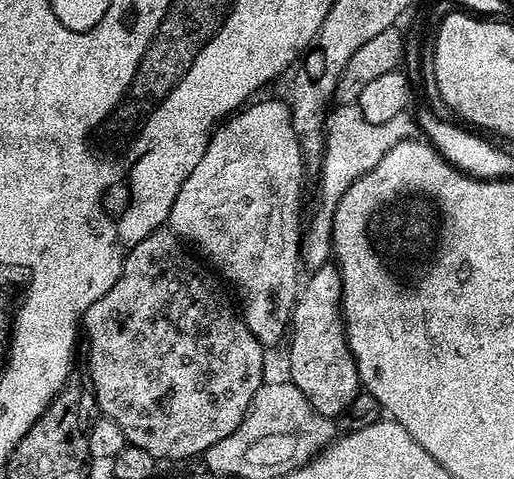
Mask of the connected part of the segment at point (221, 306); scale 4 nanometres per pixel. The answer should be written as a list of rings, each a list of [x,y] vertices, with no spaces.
[[[160,229],[149,233],[149,237],[145,237],[145,241],[137,241],[137,245],[133,245],[133,249],[125,257],[121,277],[117,277],[113,289],[109,289],[109,293],[105,293],[105,297],[101,297],[101,301],[93,301],[93,305],[89,305],[89,309],[83,315],[81,327],[85,335],[87,331],[87,347],[91,350],[87,355],[85,367],[91,376],[91,384],[95,390],[96,408],[106,418],[117,421],[117,425],[121,425],[121,433],[130,446],[145,449],[145,453],[152,455],[156,461],[163,461],[163,459],[191,459],[194,455],[196,458],[202,456],[203,452],[208,451],[213,445],[217,445],[217,441],[229,437],[229,433],[233,433],[233,429],[237,429],[237,425],[241,425],[241,421],[245,417],[257,389],[262,387],[265,382],[265,376],[263,376],[265,349],[257,341],[257,337],[253,337],[253,333],[249,333],[242,314],[236,310],[233,303],[233,308],[231,308],[231,303],[227,300],[226,293],[223,292],[224,284],[218,278],[215,280],[214,277],[216,278],[184,246],[174,231]]]

